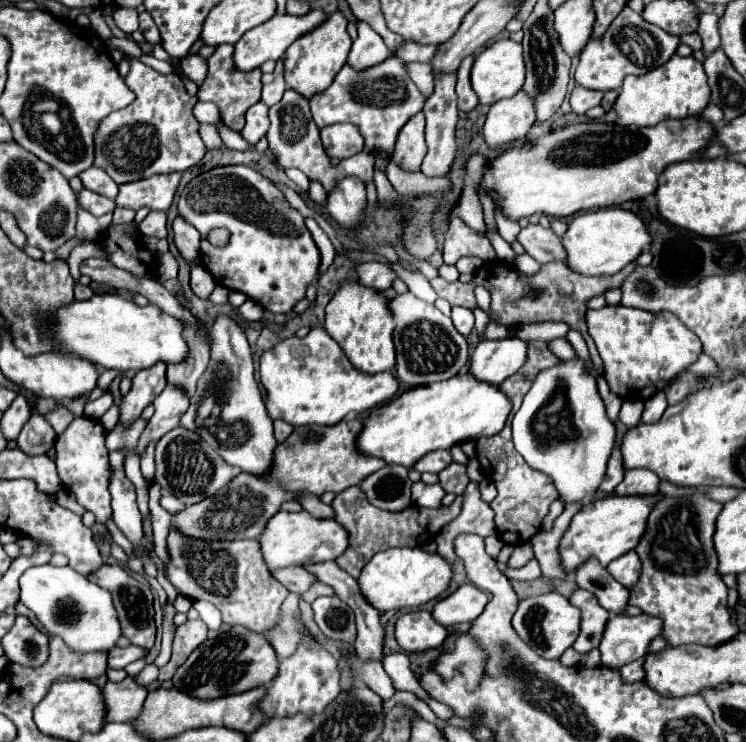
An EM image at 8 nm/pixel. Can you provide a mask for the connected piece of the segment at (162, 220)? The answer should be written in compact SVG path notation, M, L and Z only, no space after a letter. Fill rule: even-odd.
M150 211L146 215L146 219L138 225L138 231L142 235L150 235L150 237L166 237L166 213L162 211Z

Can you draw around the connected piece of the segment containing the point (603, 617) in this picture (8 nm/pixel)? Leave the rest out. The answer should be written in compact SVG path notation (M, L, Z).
M584 589L574 591L570 603L582 611L580 635L572 647L578 653L588 653L590 649L598 647L610 613L604 607L600 607L600 603L594 599L594 595L590 595L590 591L584 591Z

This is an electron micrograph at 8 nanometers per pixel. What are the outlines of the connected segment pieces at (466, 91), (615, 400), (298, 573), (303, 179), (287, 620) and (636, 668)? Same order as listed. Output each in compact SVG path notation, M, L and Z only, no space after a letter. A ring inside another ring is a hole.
M476 55L466 57L460 67L458 67L458 83L456 83L456 95L458 95L458 109L460 111L472 111L478 105L478 95L474 93L472 85L470 85L470 69L474 63Z
M598 377L598 393L606 405L606 415L610 421L616 421L618 419L618 413L620 413L620 405L622 405L622 399L618 395L614 395L608 385L604 383L602 377Z
M282 567L278 571L272 571L274 579L278 579L288 591L294 593L304 593L312 583L316 583L314 575L310 575L306 569L302 567Z
M286 169L286 175L290 181L294 181L302 191L308 191L310 187L310 179L300 171L300 169Z
M288 593L286 601L282 605L282 619L280 619L280 623L266 633L270 643L272 643L272 647L278 653L278 659L286 659L288 655L292 655L296 651L296 645L298 645L300 637L302 637L300 635L300 625L296 621L296 617L300 615L298 601L300 601L298 595Z
M636 659L634 663L628 663L628 665L624 665L622 669L620 669L620 673L622 673L622 679L624 681L628 681L628 683L634 683L634 681L640 681L640 679L644 679L644 659Z

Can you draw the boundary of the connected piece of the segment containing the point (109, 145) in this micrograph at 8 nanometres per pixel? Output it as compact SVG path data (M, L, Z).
M130 59L130 73L124 81L136 93L136 101L110 113L100 123L94 137L94 165L102 167L116 183L148 179L158 173L182 173L194 167L204 157L206 145L198 133L200 123L192 113L198 99L186 93L182 79L176 73L162 75L152 67Z

